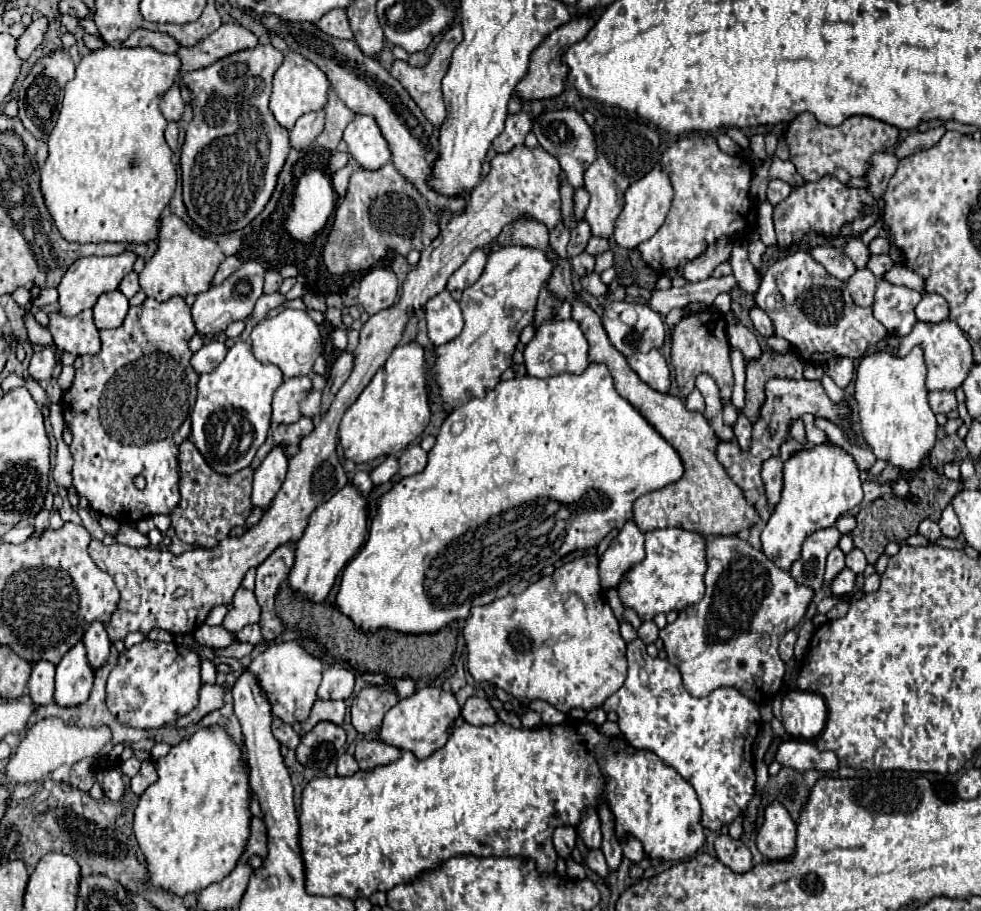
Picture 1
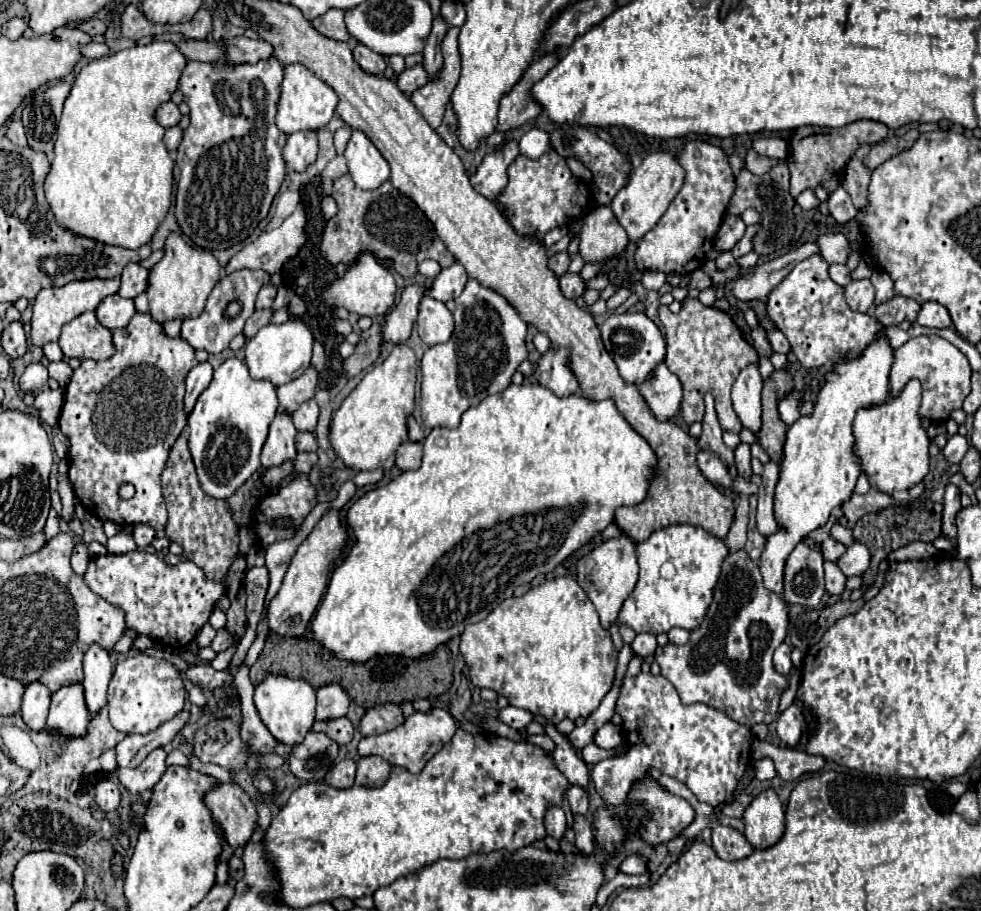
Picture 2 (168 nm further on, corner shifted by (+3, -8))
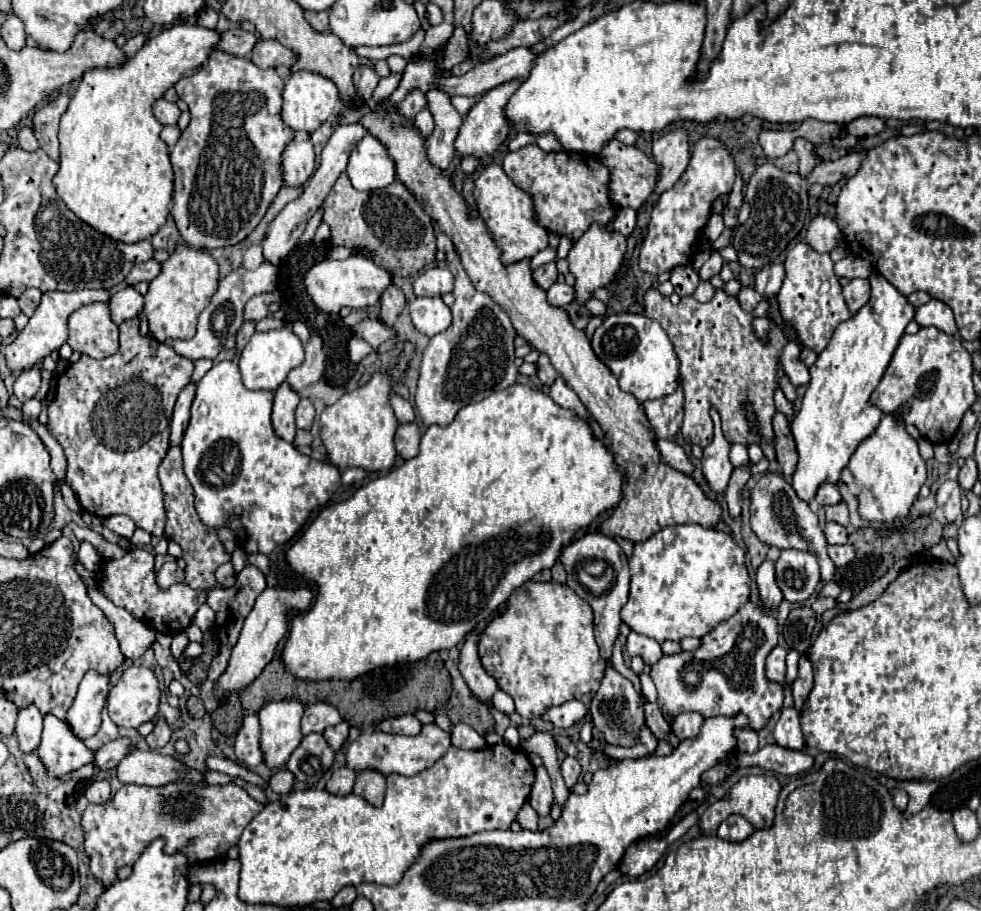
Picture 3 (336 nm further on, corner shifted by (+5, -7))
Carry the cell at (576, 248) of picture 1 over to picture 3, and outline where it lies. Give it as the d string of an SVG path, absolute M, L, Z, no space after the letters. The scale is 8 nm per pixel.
M550 262L550 264L544 264L544 266L536 268L536 270L532 272L532 278L534 278L534 284L536 284L538 288L548 290L548 288L556 282L556 278L558 278L556 264L554 264L554 262Z

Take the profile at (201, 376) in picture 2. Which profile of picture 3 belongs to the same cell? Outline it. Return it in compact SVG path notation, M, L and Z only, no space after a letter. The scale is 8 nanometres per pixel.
M188 384L180 392L176 406L174 406L174 414L172 414L172 420L170 420L170 446L178 446L182 442L182 434L184 434L188 420L190 420L192 400L194 400L194 384Z

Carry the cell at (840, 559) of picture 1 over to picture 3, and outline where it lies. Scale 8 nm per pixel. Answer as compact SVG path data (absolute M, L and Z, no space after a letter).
M826 522L824 534L828 544L846 544L846 538L848 538L846 526L838 526L838 522Z

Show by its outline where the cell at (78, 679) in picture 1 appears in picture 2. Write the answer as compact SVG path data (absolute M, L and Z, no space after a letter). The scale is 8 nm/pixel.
M68 683L52 693L48 723L50 731L60 731L68 737L80 737L90 721L90 711L84 701L82 683Z

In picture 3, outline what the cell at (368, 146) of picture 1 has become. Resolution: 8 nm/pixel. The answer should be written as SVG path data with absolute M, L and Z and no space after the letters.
M366 134L348 162L348 178L356 190L378 190L396 182L396 166L386 146Z

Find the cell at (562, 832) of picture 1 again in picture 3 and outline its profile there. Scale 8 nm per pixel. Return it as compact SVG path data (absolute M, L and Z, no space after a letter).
M538 766L536 768L536 780L534 780L534 790L530 792L530 804L532 808L546 816L550 812L550 804L554 802L554 796L552 796L552 786L550 786L550 776L546 772L544 766Z

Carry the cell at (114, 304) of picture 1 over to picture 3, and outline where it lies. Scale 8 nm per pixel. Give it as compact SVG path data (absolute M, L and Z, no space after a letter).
M134 286L120 288L108 302L110 316L116 324L122 324L130 318L136 318L144 308L144 296Z

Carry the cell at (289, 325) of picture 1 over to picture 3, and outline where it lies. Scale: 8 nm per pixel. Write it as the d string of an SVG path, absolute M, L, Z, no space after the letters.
M290 328L270 330L270 332L256 332L246 348L240 354L238 366L242 372L242 382L248 390L276 390L288 376L288 372L300 366L304 360L304 346L300 338Z

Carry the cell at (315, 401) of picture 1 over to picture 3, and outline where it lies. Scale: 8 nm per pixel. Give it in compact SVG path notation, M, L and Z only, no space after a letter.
M302 398L298 408L296 408L296 426L304 428L304 430L310 430L312 422L314 422L314 406L308 398Z

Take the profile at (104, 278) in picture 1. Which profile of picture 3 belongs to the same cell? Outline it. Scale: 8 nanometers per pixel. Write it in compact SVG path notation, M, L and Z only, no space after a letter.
M104 288L102 290L76 290L76 292L44 292L38 310L34 312L34 316L30 318L26 328L22 332L18 332L16 342L10 342L10 344L2 346L2 354L6 358L8 368L16 370L16 372L28 370L36 362L46 358L48 354L58 352L60 346L66 344L66 338L68 338L68 318L70 318L70 314L76 312L80 306L86 306L86 304L108 302L108 298L110 296Z

